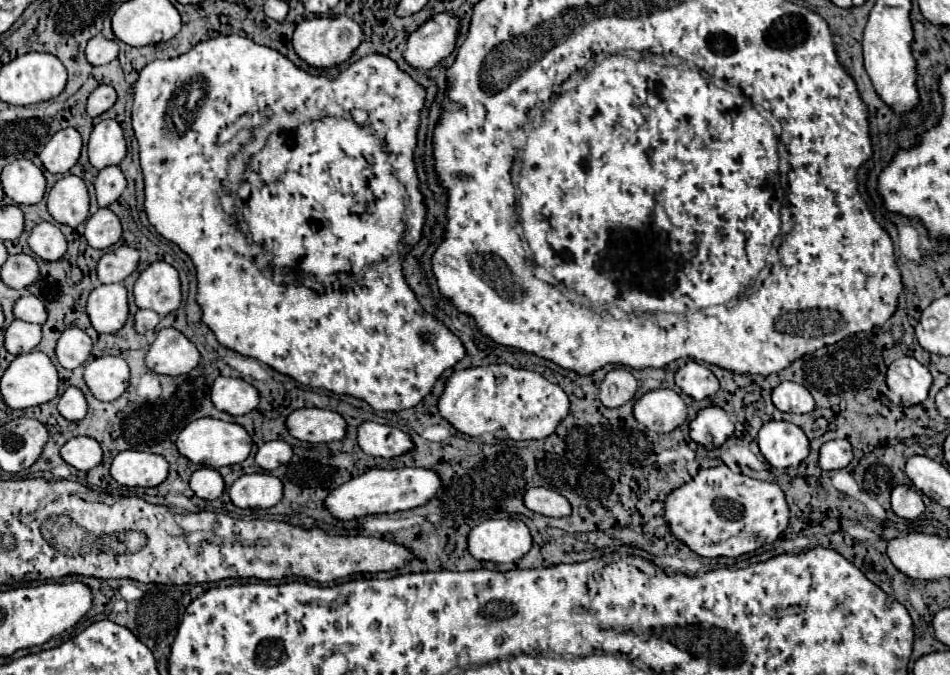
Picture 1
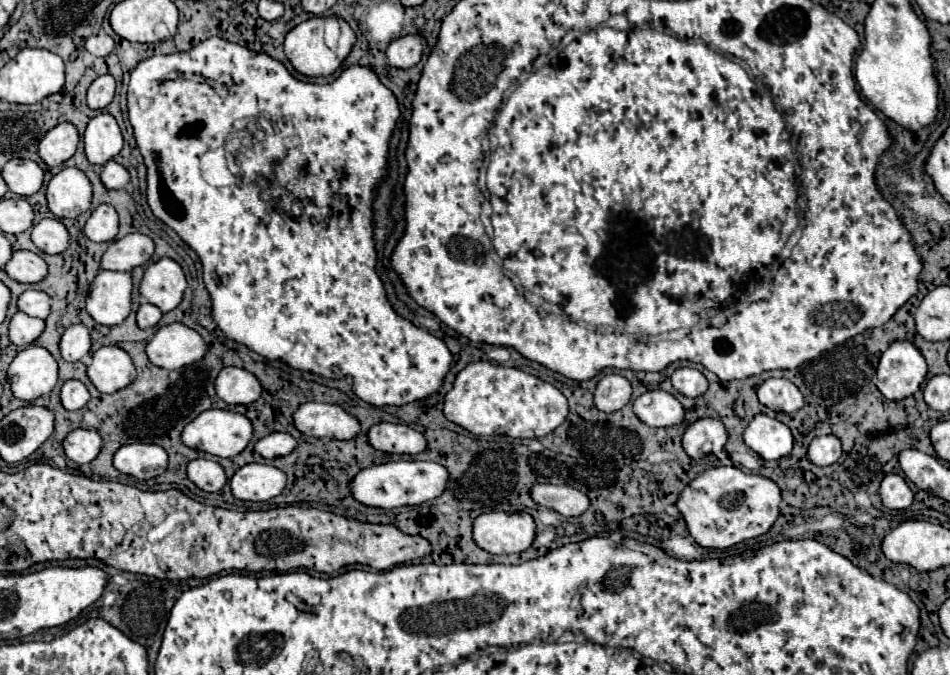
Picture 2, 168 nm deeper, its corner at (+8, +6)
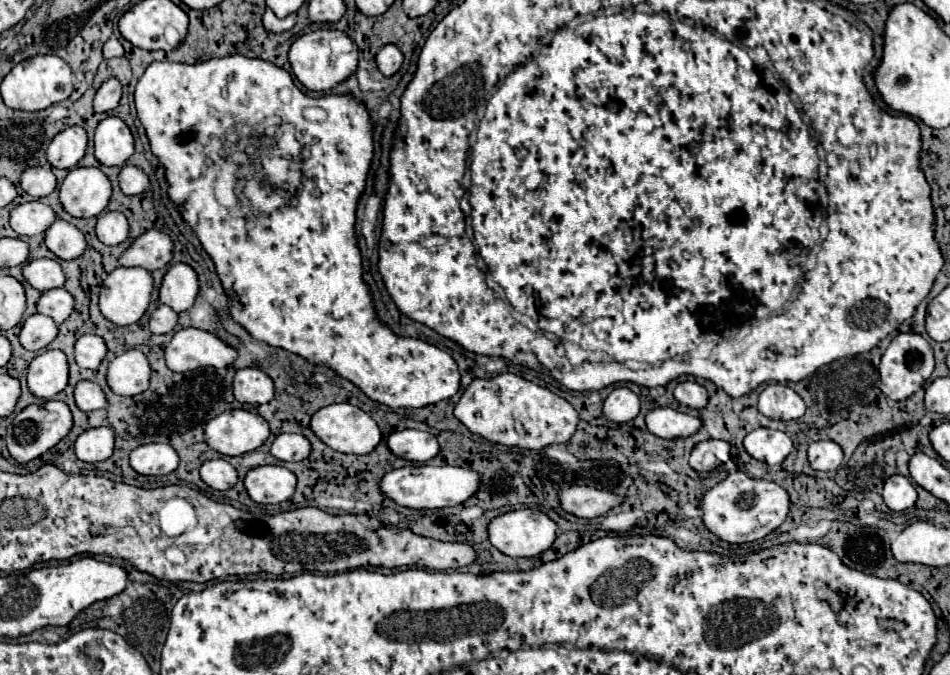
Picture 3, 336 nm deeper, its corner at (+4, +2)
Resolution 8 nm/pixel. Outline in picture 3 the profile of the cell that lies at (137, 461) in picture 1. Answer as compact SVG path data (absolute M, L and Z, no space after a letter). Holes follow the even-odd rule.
M144 444L130 454L130 466L144 476L162 476L178 468L178 454L170 444Z

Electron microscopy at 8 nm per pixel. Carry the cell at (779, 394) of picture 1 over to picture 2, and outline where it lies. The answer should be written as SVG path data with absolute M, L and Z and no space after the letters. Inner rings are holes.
M768 378L758 388L758 400L776 412L796 412L804 406L802 392L786 378Z

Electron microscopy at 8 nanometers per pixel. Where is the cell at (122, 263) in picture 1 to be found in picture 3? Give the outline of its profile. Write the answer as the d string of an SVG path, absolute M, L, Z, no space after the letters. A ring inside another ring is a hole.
M150 228L140 238L136 238L132 246L122 254L120 266L140 266L148 272L154 272L158 268L164 268L172 260L172 254L172 238L158 228Z

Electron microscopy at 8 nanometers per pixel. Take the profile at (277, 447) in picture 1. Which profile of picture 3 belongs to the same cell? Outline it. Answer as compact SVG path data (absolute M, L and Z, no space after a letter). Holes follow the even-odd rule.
M280 434L272 444L272 456L282 462L296 462L310 456L312 444L304 434Z

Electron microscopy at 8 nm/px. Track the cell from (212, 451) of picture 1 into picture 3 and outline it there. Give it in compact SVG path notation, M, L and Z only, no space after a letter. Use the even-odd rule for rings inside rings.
M226 410L206 424L206 444L226 456L260 448L270 436L268 422L248 410Z

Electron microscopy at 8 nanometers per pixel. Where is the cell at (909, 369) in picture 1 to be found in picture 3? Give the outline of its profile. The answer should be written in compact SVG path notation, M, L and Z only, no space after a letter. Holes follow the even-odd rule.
M898 334L888 350L882 354L882 362L880 362L880 390L892 398L892 400L906 400L908 396L912 396L916 390L922 388L922 384L930 378L934 370L934 354L932 348L928 344L926 338L922 338L920 334Z

